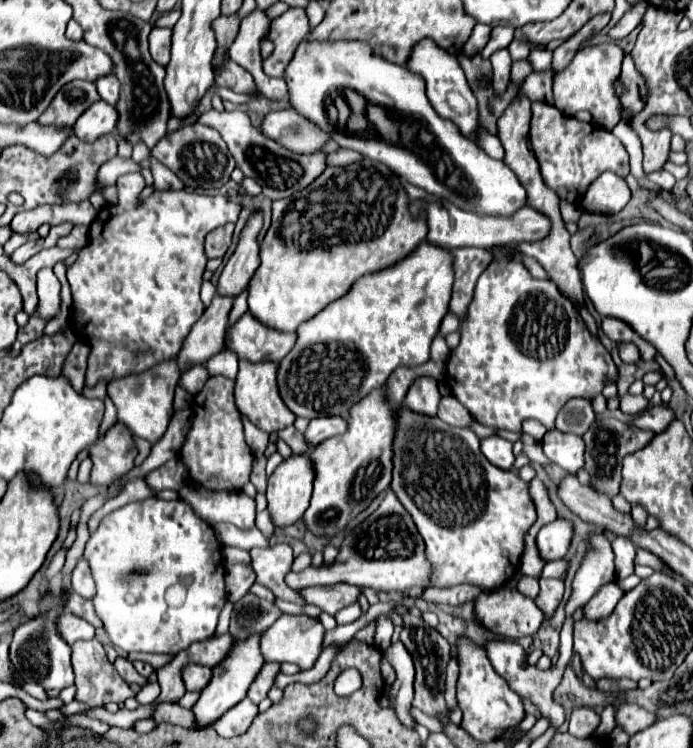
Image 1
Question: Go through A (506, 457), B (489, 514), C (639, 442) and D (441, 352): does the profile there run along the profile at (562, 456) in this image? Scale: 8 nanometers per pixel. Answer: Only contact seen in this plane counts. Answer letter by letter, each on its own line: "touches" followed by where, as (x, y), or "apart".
A: apart
B: apart
C: touches (584, 451)
D: apart

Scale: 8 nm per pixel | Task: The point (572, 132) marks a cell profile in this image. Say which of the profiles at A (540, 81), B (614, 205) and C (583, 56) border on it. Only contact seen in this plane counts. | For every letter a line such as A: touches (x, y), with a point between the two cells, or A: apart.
A: touches (543, 101)
B: touches (598, 177)
C: touches (561, 111)

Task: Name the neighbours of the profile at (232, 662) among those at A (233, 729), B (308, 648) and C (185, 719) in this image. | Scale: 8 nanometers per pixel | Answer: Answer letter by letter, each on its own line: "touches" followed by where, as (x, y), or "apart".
A: touches (226, 711)
B: touches (260, 648)
C: touches (195, 717)

